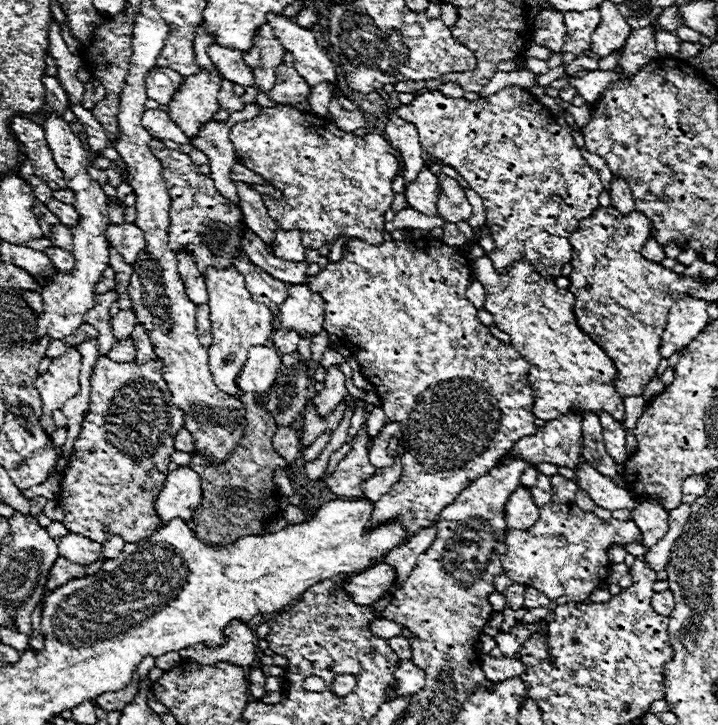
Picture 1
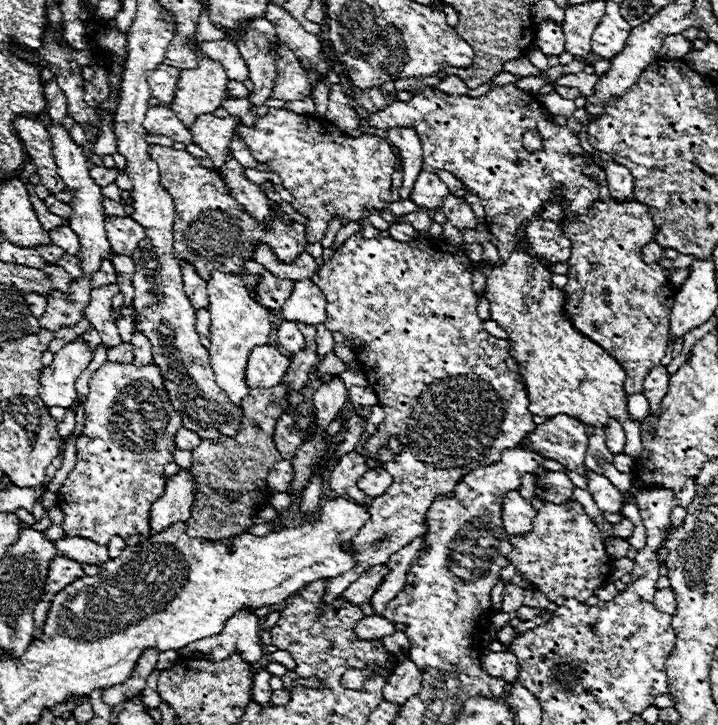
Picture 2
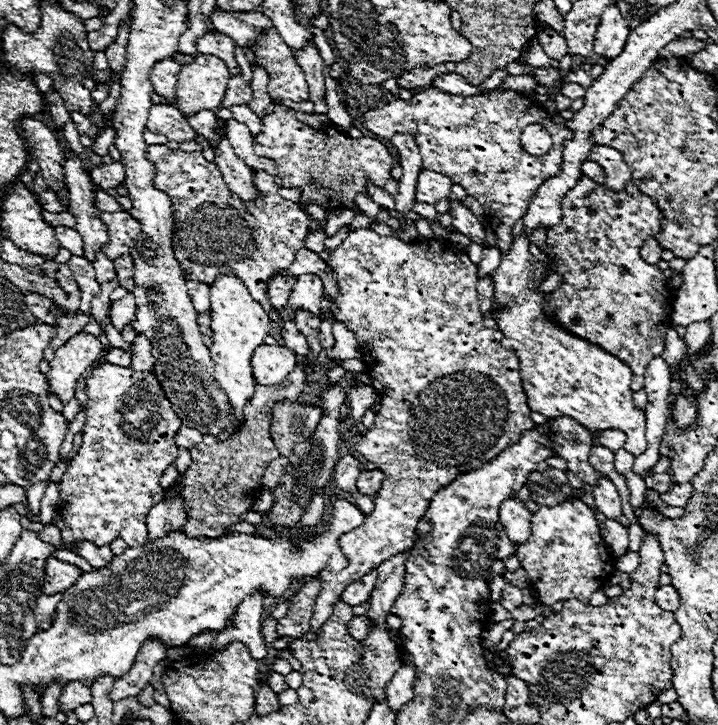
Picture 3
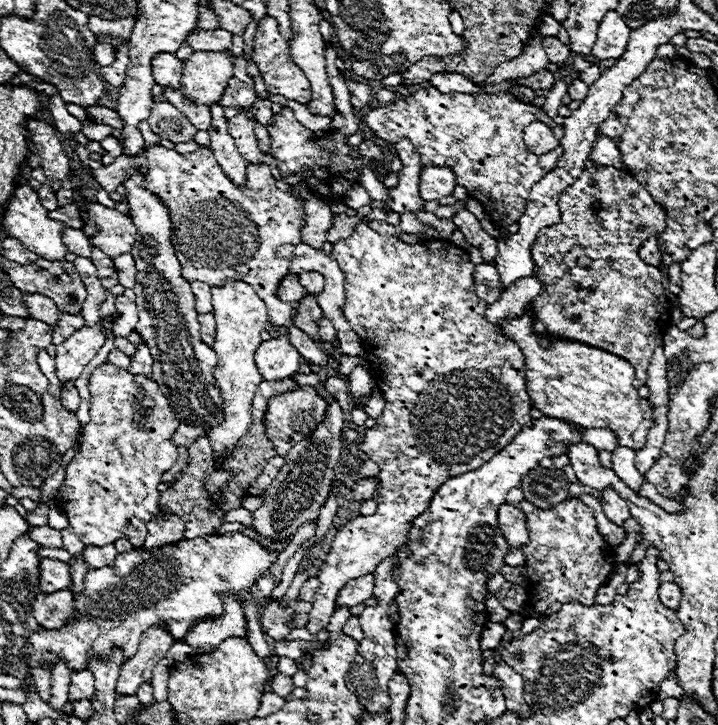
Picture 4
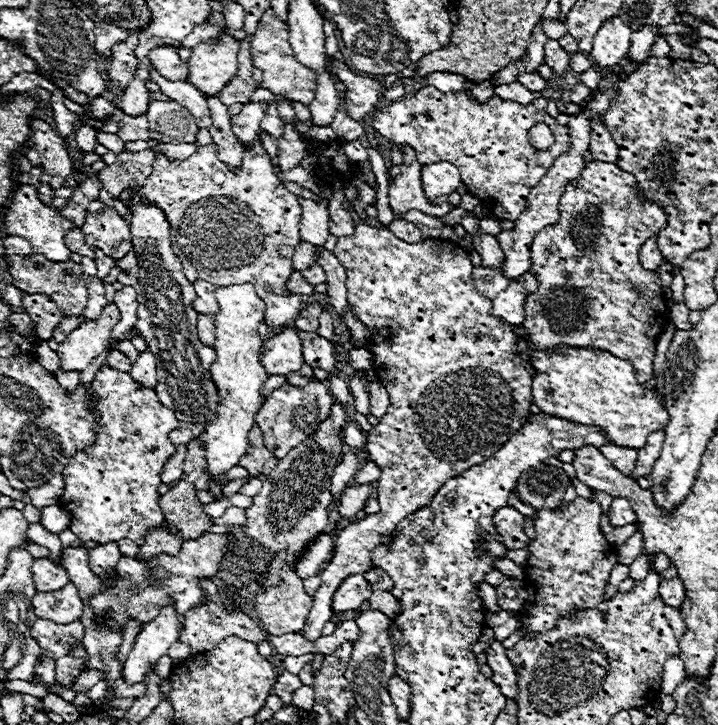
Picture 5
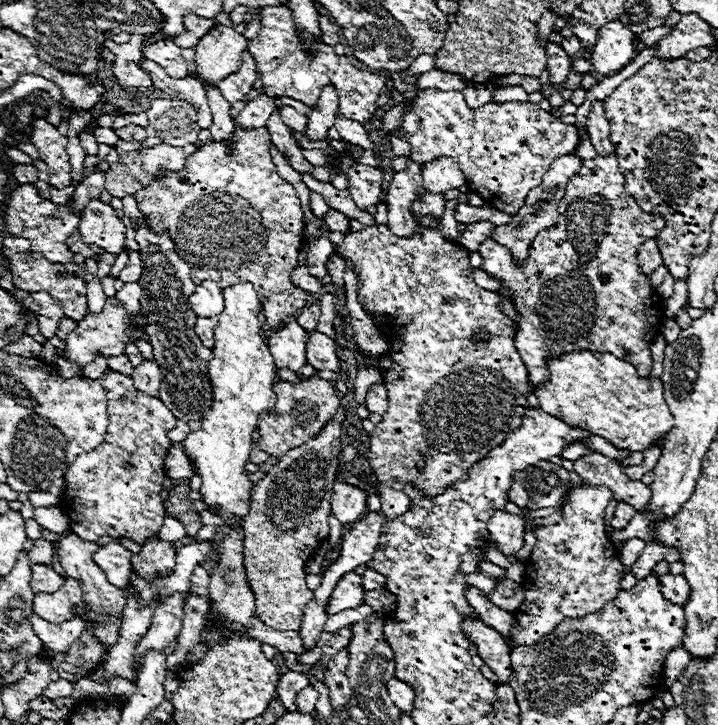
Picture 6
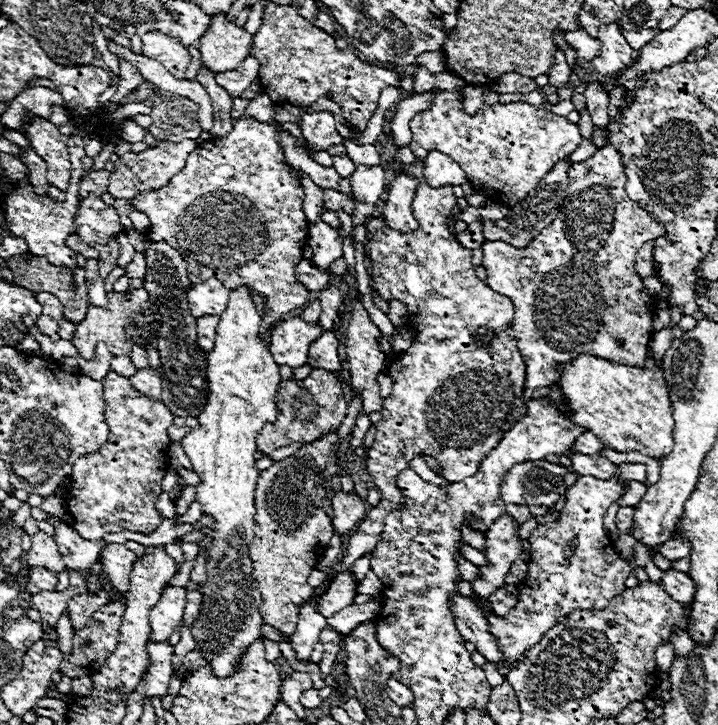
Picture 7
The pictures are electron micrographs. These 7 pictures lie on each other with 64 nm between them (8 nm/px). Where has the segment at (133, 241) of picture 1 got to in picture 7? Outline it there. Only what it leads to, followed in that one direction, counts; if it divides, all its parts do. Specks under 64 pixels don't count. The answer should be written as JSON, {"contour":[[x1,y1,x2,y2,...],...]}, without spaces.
{"contour":[[90,194,84,202,78,204,76,234,86,244,108,244,112,236,120,236,124,230,126,228,122,226,116,210,106,206,96,194]]}

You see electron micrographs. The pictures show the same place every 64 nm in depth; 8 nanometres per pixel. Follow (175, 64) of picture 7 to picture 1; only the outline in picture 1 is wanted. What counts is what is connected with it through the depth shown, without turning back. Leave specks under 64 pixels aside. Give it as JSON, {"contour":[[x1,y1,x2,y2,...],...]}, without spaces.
{"contour":[[154,68,146,76,146,92,150,100,156,100,158,104,168,104,176,90,180,88,182,76,168,68]]}

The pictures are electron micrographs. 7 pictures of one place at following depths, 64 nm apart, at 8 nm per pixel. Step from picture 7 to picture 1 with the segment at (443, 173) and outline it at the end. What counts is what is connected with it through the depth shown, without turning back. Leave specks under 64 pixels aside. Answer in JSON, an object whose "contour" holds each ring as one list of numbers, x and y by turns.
{"contour":[[424,168,424,172,420,172,416,176,414,182,410,182,404,190,406,202,410,208,426,214,426,216,436,216,436,198,438,198,438,178]]}

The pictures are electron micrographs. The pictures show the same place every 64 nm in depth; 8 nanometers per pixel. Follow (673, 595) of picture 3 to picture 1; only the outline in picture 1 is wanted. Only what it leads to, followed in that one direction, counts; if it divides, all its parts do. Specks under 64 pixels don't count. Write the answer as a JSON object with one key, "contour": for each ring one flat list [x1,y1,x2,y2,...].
{"contour":[[670,590,656,592,656,594,652,596,652,608,654,608,654,612,660,612,662,616,670,616,672,610,674,610,672,592,670,592]]}

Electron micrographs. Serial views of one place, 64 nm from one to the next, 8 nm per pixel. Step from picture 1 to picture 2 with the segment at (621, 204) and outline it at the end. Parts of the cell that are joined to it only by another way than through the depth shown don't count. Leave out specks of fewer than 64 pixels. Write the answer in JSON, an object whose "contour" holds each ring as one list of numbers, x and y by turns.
{"contour":[[596,152,596,160,602,160,606,174,608,174,608,188,610,188,610,196,618,202,622,200,632,200,632,186,634,180,630,176,630,172,626,168,620,168,618,164,614,164,610,160,610,156,604,156,600,152]]}

